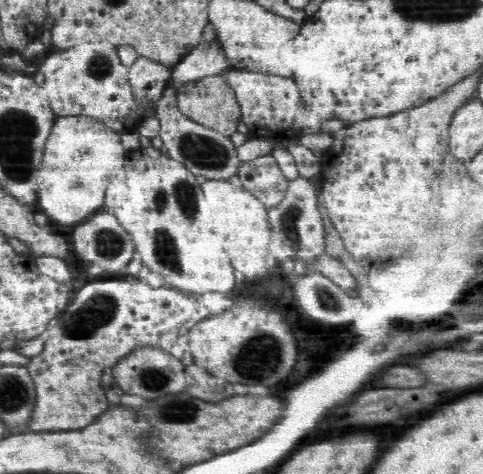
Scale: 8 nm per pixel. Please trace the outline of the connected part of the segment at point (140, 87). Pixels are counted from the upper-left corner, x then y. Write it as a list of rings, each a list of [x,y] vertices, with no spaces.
[[[139,56],[129,67],[128,75],[141,118],[154,115],[155,104],[169,84],[172,69],[170,66],[165,67],[154,60]]]

